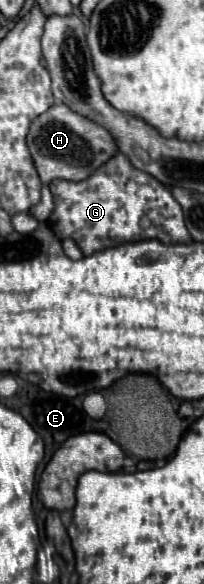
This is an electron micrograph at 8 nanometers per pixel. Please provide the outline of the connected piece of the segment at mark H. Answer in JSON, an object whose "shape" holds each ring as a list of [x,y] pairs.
{"shape":[[[54,104],[42,116],[34,120],[28,132],[28,144],[34,156],[40,180],[44,184],[50,184],[56,178],[82,182],[94,170],[98,170],[100,166],[104,166],[110,158],[118,154],[116,138],[104,126],[74,112],[66,104]]]}

